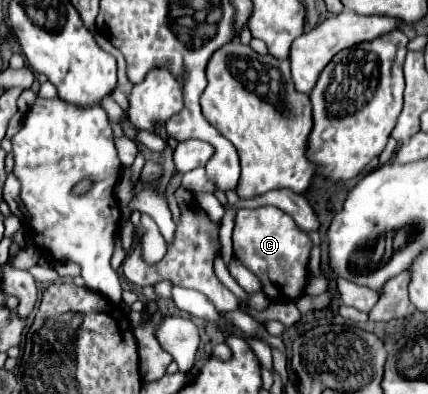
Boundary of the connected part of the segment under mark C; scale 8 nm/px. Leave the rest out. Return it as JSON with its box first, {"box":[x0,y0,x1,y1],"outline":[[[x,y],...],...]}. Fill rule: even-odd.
{"box":[232,205,312,303],"outline":[[[272,205],[258,209],[240,209],[236,213],[236,227],[232,241],[234,241],[234,255],[260,279],[262,291],[266,293],[270,303],[292,303],[304,295],[302,289],[308,283],[308,261],[310,261],[312,239],[296,225],[296,221],[288,213]]]}

